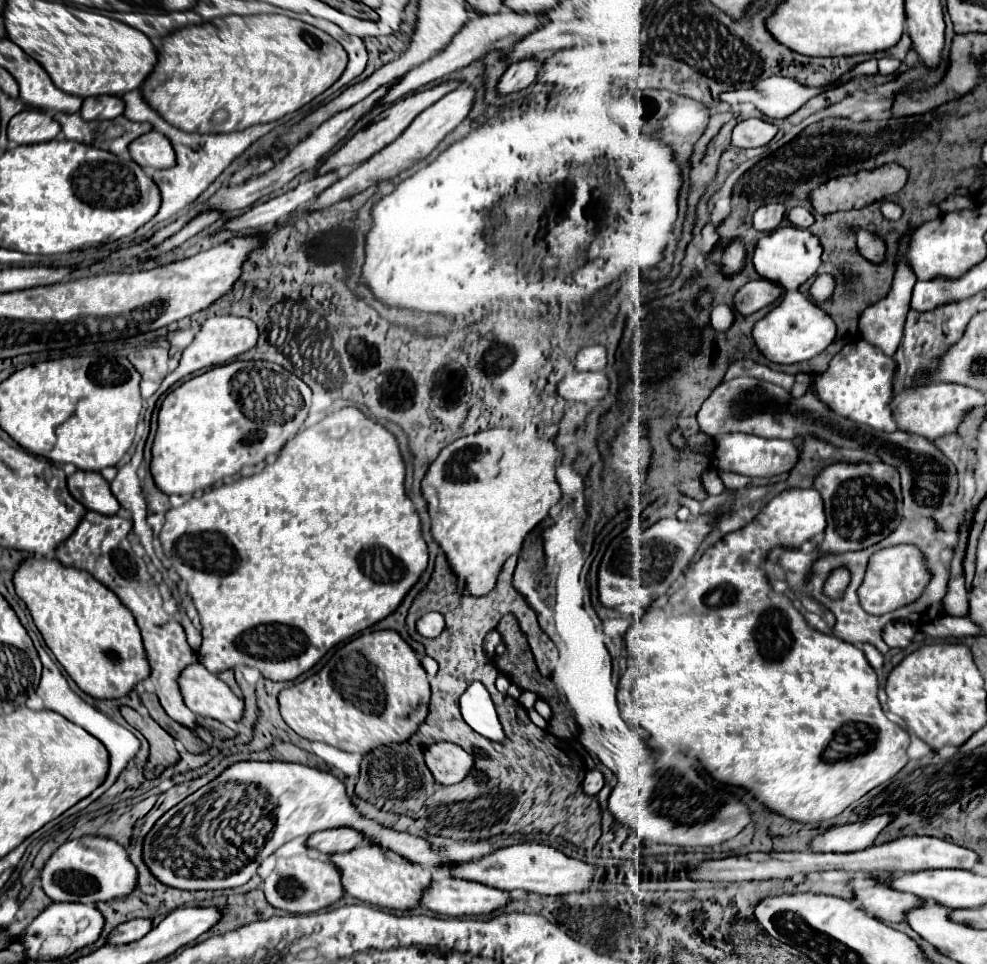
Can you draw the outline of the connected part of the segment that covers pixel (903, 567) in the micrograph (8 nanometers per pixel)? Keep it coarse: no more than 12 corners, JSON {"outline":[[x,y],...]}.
{"outline":[[910,544],[878,550],[858,590],[886,614],[912,602],[931,575]]}

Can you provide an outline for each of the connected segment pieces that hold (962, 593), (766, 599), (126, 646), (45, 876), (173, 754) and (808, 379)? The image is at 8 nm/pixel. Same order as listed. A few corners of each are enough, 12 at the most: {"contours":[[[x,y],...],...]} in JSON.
{"contours":[[[962,560],[950,566],[942,604],[948,616],[968,614]],[[778,494],[628,634],[650,742],[798,822],[908,762],[864,652],[762,562]],[[86,570],[14,572],[46,646],[86,694],[148,676],[132,612]],[[82,836],[42,868],[54,902],[96,904],[136,888],[122,846]],[[128,706],[120,714],[150,744],[144,768],[148,780],[178,762],[174,738],[150,716]],[[808,374],[796,375],[797,382],[792,386],[790,394],[800,398],[812,383]]]}

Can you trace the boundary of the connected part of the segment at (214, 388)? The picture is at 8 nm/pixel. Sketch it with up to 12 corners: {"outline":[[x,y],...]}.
{"outline":[[230,362],[166,394],[150,472],[192,494],[278,454],[312,390]]}

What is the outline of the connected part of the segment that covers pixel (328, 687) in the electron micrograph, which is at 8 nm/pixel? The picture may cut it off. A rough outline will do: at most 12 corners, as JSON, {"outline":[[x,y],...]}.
{"outline":[[364,632],[280,692],[284,722],[366,754],[428,714],[422,662]]}

